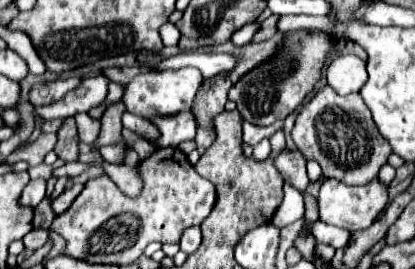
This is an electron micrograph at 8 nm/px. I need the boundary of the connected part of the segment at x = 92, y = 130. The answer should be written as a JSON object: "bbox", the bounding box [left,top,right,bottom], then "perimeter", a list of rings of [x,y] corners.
{"bbox":[76,113,100,143],"perimeter":[[[78,113],[76,117],[76,125],[78,125],[78,137],[82,143],[92,143],[100,131],[100,121],[90,119],[88,113]]]}

